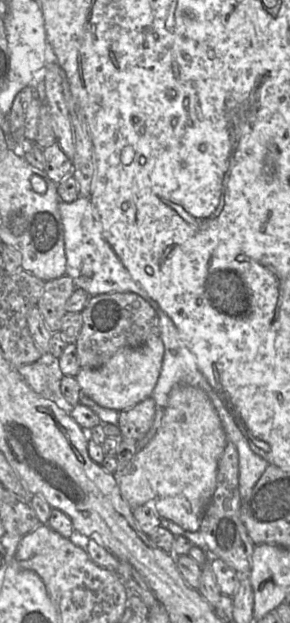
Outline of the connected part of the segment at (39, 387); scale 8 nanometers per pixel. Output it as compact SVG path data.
M42 354L39 361L18 368L20 375L34 392L52 401L61 399L60 380L63 374L57 361L50 355Z

